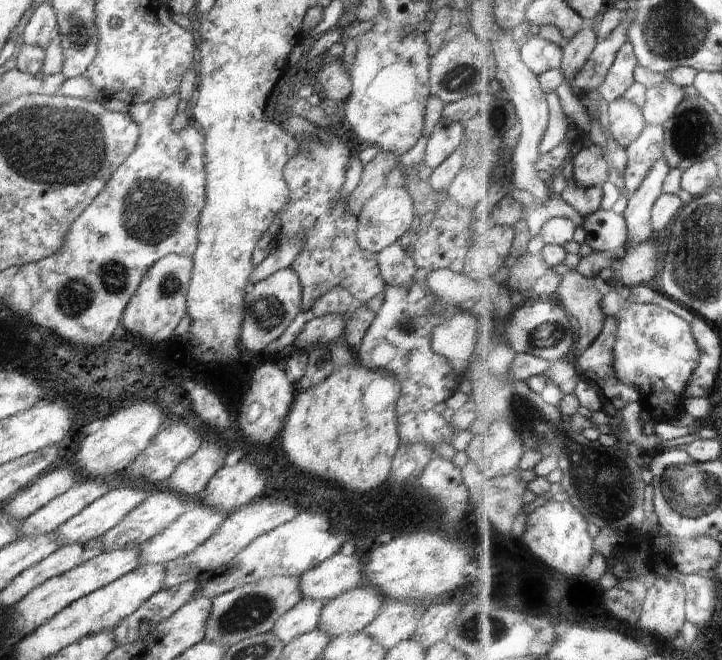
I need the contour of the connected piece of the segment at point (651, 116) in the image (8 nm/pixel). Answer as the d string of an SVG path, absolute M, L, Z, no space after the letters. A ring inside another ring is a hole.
M672 80L667 81L666 84L670 84L670 86L648 89L648 104L644 108L648 124L654 124L654 126L666 124L678 112L682 102L686 100L684 88L676 86Z

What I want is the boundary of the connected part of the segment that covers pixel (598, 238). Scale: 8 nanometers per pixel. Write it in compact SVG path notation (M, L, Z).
M600 210L586 220L588 242L596 250L620 252L628 242L628 226L622 214L612 210Z

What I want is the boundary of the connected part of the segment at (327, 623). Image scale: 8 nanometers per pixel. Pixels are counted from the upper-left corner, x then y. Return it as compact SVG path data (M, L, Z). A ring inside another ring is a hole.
M369 583L344 591L325 602L316 629L332 638L344 633L360 633L377 617L385 599L378 588Z

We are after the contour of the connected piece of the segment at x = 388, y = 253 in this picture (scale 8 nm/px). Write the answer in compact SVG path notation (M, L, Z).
M398 241L377 255L382 280L388 286L401 287L415 280L414 274L418 267L409 252Z

